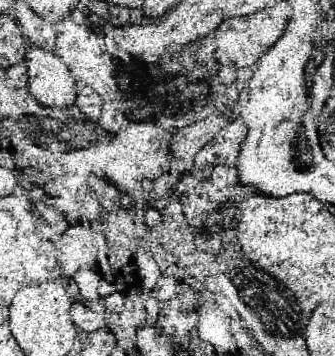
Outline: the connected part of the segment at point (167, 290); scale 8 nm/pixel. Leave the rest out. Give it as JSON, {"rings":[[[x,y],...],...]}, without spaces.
{"rings":[[[161,278],[159,284],[155,286],[155,290],[151,292],[161,304],[169,304],[173,300],[173,296],[179,296],[181,290],[185,290],[185,286],[179,286],[177,282],[173,282],[171,278]]]}

